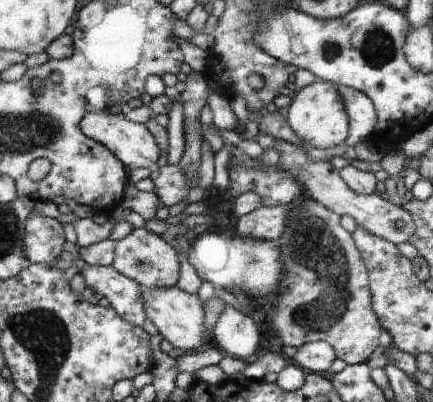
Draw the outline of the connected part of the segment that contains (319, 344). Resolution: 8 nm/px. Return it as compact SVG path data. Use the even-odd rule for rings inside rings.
M318 340L298 348L293 358L306 372L321 374L330 369L330 365L337 357L334 348L329 343Z

